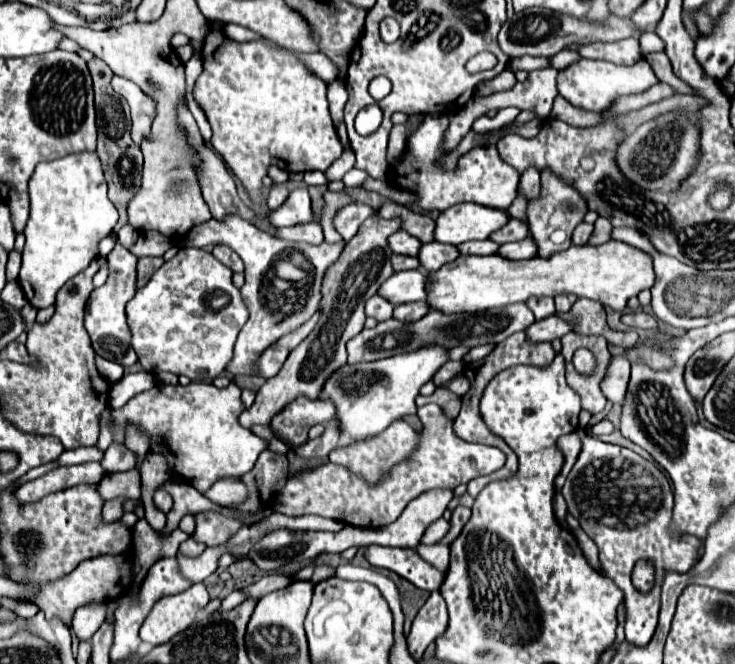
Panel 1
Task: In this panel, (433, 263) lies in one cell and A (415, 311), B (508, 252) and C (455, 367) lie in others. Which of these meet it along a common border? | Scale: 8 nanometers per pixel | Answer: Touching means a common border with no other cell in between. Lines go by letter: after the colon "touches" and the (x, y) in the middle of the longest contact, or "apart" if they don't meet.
A: apart
B: apart
C: apart

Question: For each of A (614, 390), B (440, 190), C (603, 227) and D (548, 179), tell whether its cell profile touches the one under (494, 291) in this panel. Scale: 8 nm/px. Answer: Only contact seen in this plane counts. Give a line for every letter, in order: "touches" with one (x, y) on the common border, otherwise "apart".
A: apart
B: apart
C: touches (599, 244)
D: touches (553, 252)

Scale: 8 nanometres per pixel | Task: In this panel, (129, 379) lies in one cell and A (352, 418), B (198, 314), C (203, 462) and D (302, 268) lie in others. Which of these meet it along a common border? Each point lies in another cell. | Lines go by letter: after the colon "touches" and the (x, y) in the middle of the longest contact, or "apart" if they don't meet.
A: apart
B: touches (150, 372)
C: touches (134, 397)
D: apart

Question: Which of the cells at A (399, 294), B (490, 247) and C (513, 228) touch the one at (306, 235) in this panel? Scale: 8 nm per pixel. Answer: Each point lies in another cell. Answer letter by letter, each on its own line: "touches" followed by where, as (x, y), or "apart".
A: apart
B: apart
C: apart

